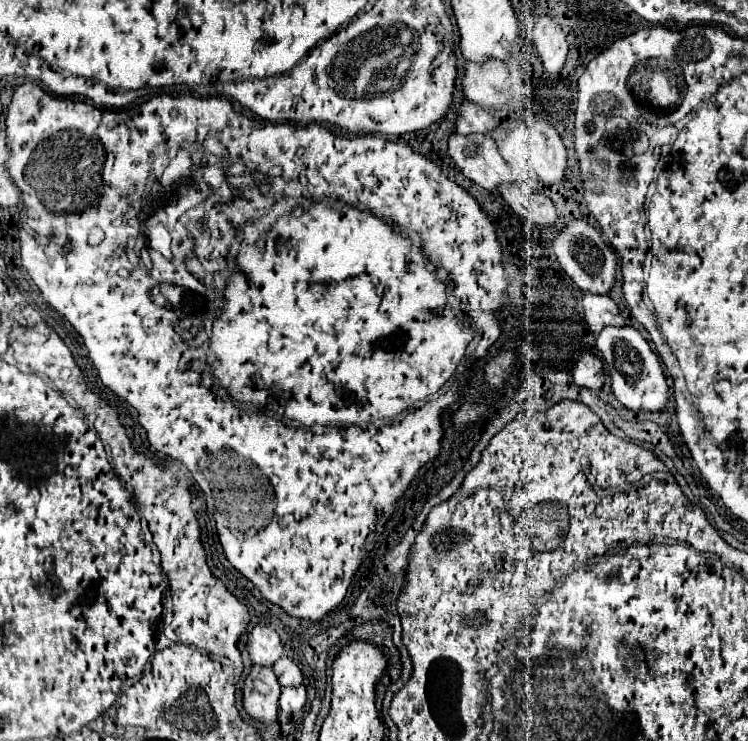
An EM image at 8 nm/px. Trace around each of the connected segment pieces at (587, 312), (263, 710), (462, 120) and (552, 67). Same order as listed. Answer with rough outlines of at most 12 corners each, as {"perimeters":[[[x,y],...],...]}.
{"perimeters":[[[584,292],[588,328],[626,324],[614,300],[606,294]],[[254,666],[242,706],[262,724],[278,718],[280,684],[272,668]],[[466,98],[456,114],[456,132],[488,134],[496,120]],[[538,18],[532,40],[544,70],[560,74],[568,42],[550,18]]]}

